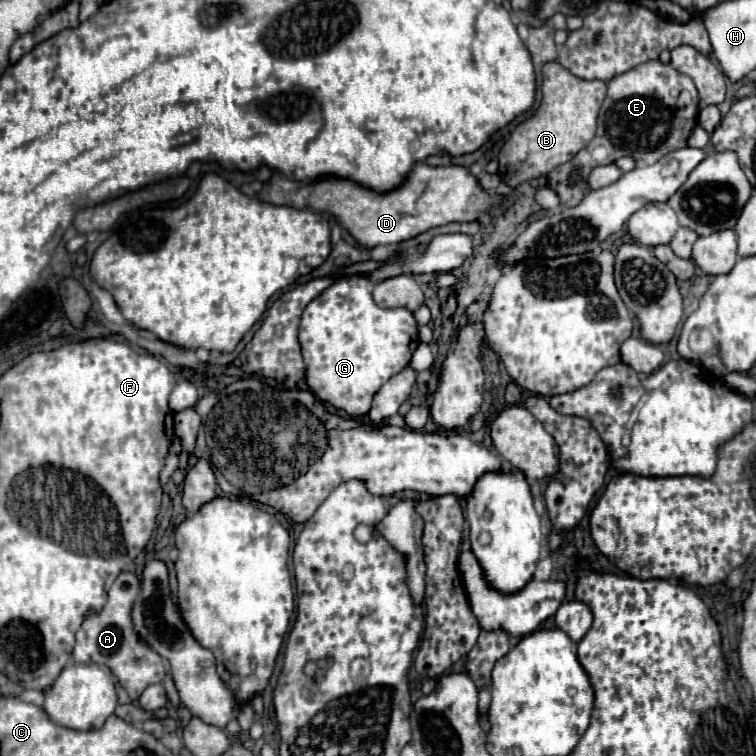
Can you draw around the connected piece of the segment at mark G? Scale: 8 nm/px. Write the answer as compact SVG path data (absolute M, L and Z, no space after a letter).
M339 277L321 291L307 307L299 325L299 343L307 363L307 385L321 399L337 409L345 409L351 417L365 417L371 409L373 395L389 377L409 365L419 345L417 323L409 309L381 309L371 297L371 281L363 277Z

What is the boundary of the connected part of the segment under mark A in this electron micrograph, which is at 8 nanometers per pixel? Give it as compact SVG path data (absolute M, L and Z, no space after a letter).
M121 573L109 589L105 607L99 613L89 611L85 615L73 649L73 659L77 663L95 663L109 667L123 689L129 693L131 701L137 701L147 685L159 683L165 677L163 657L149 649L149 645L145 645L141 637L133 633L133 619L129 617L129 609L133 609L133 597L137 597L137 589L141 589L141 579L135 573Z

